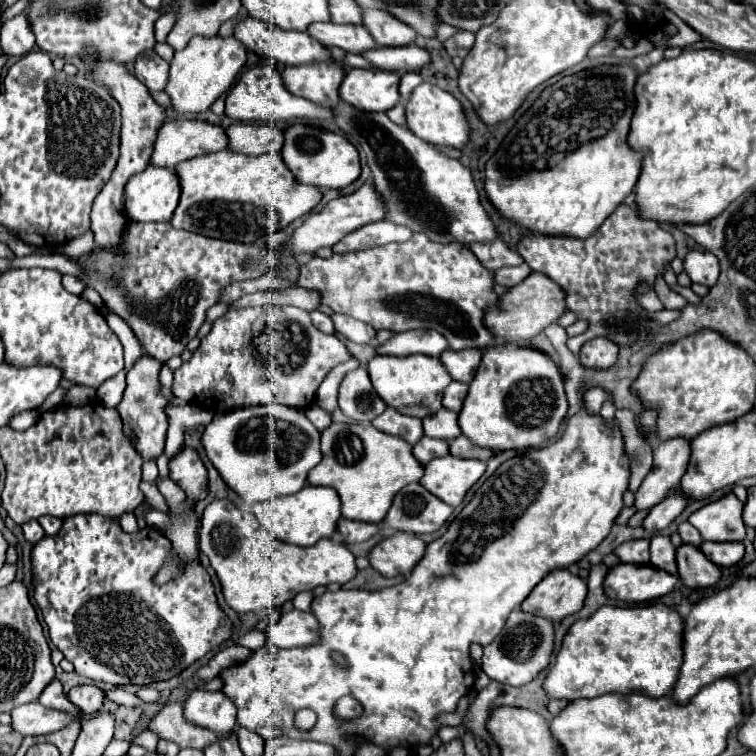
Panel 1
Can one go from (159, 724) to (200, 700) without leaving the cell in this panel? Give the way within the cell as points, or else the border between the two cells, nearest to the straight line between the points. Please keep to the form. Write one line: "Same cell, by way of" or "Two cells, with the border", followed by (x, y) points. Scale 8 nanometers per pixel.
Two cells, with the border (182, 702), (185, 719), (190, 724), (198, 725), (202, 728), (207, 728), (208, 730), (211, 730), (215, 733), (227, 733)

